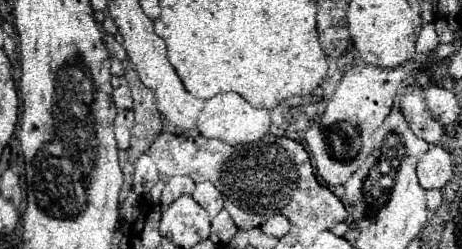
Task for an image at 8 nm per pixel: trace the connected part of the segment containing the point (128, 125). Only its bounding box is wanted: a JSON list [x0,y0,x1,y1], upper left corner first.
[114,109,132,151]

